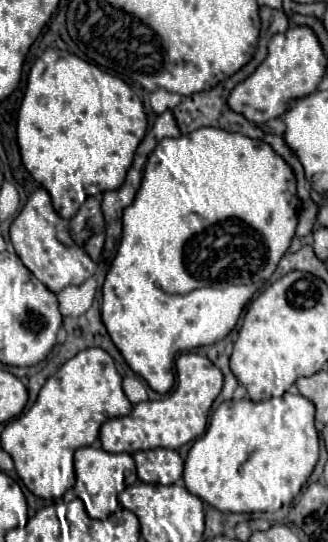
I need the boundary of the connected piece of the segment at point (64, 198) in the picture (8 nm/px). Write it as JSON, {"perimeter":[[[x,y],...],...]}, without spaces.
{"perimeter":[[[47,49],[37,61],[35,65],[31,67],[29,71],[29,79],[27,79],[27,91],[23,95],[23,101],[21,101],[21,107],[19,107],[19,115],[17,115],[17,143],[19,143],[19,149],[21,149],[21,161],[25,165],[25,169],[31,173],[31,177],[41,183],[41,187],[51,195],[51,201],[53,201],[53,207],[55,211],[63,217],[63,219],[71,219],[77,209],[81,207],[81,203],[91,197],[91,195],[99,195],[99,193],[105,193],[105,191],[113,191],[117,187],[121,187],[121,183],[125,181],[125,175],[127,175],[127,169],[131,167],[133,163],[133,153],[139,145],[139,141],[143,139],[145,135],[145,129],[147,129],[147,117],[143,113],[143,103],[141,99],[131,91],[131,87],[121,81],[119,77],[115,75],[109,75],[105,71],[88,61],[79,59],[67,51],[61,51],[61,49]]]}

